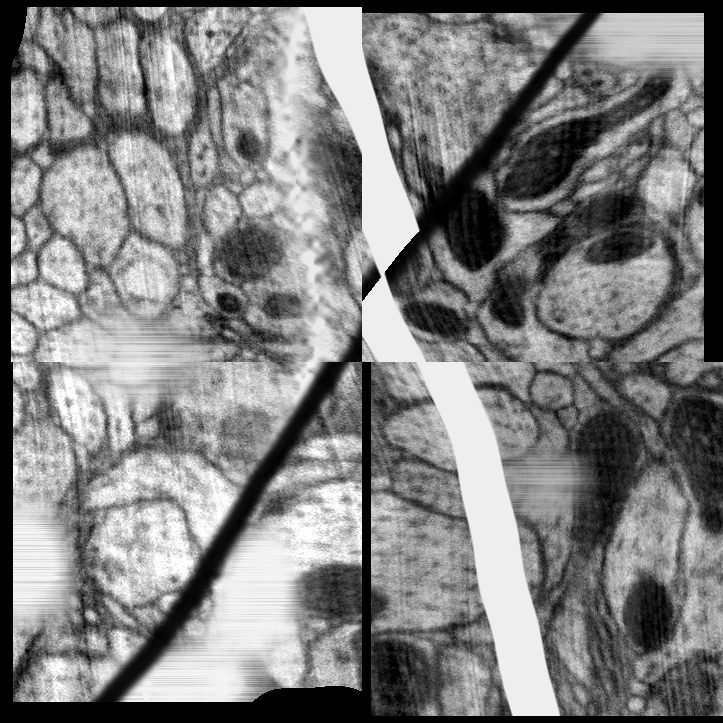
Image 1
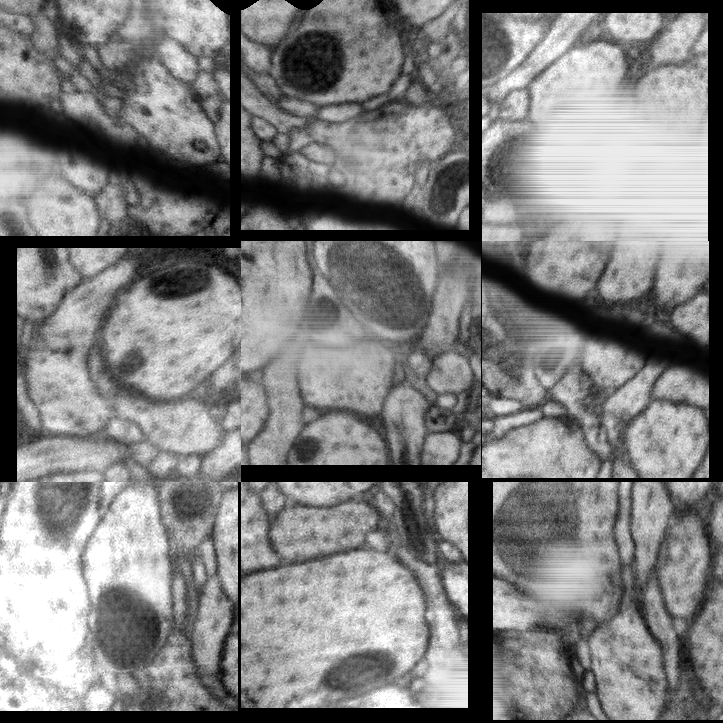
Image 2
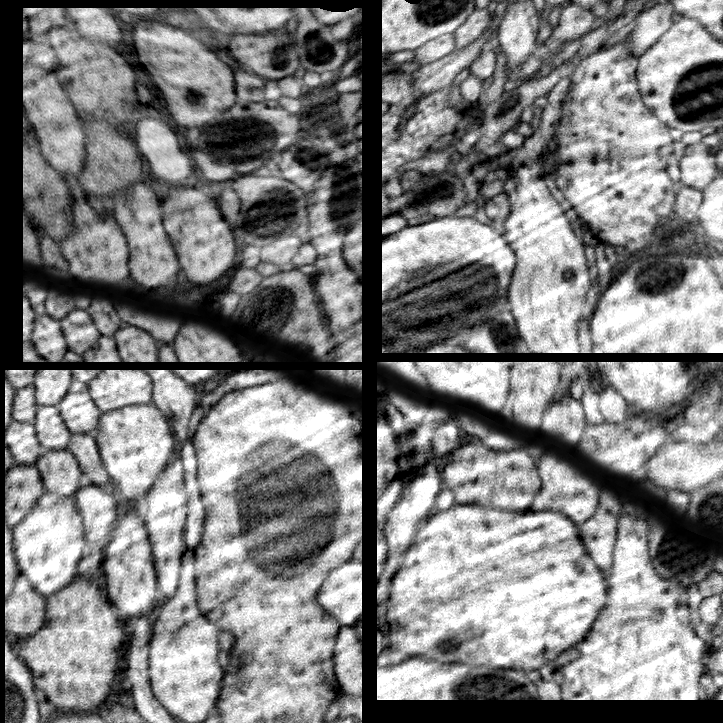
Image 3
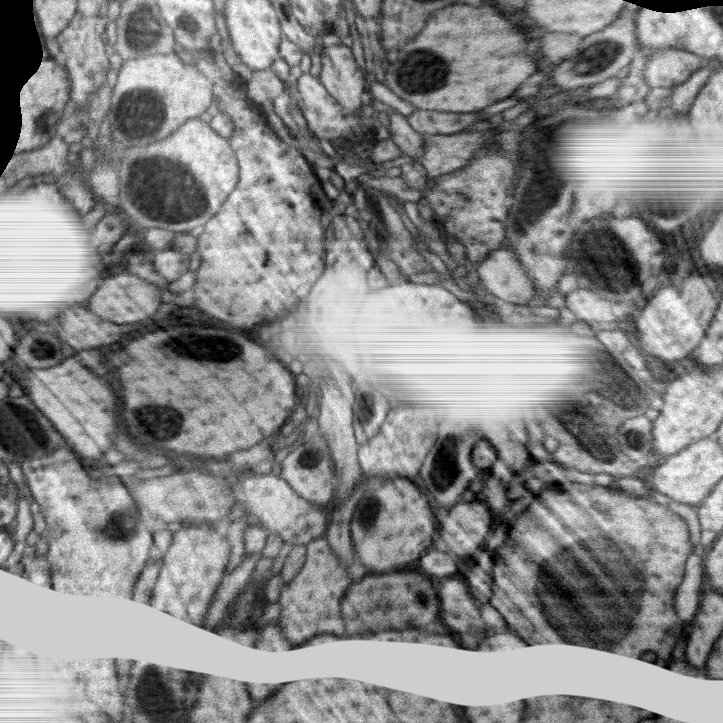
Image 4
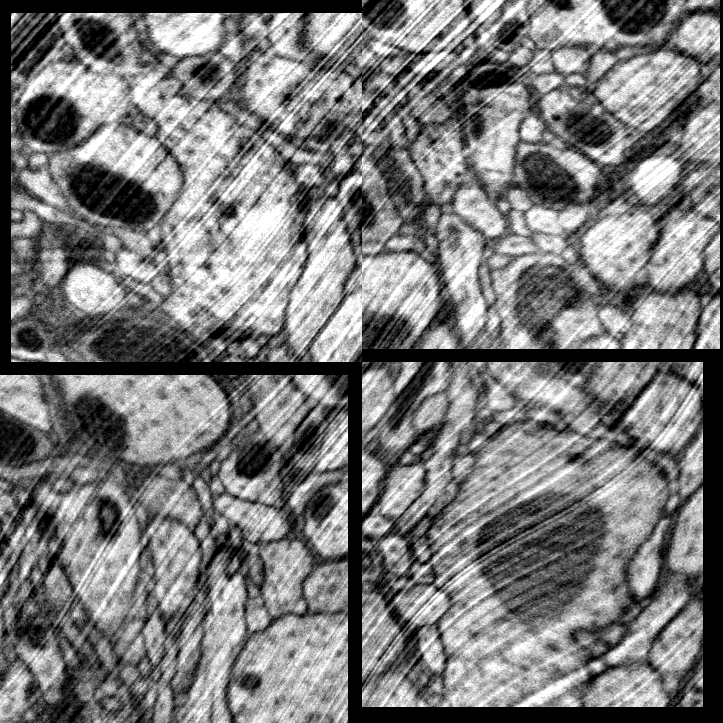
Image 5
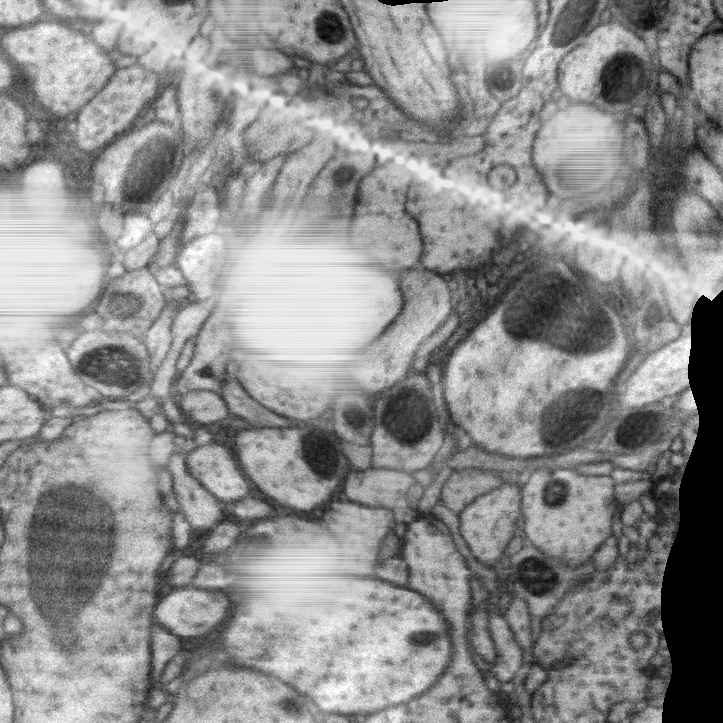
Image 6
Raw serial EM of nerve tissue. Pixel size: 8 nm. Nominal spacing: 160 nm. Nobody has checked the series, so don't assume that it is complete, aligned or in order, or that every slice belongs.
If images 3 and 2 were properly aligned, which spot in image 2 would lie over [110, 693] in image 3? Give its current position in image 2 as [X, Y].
[694, 710]

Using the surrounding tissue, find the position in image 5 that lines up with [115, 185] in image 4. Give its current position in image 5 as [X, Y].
[46, 186]

